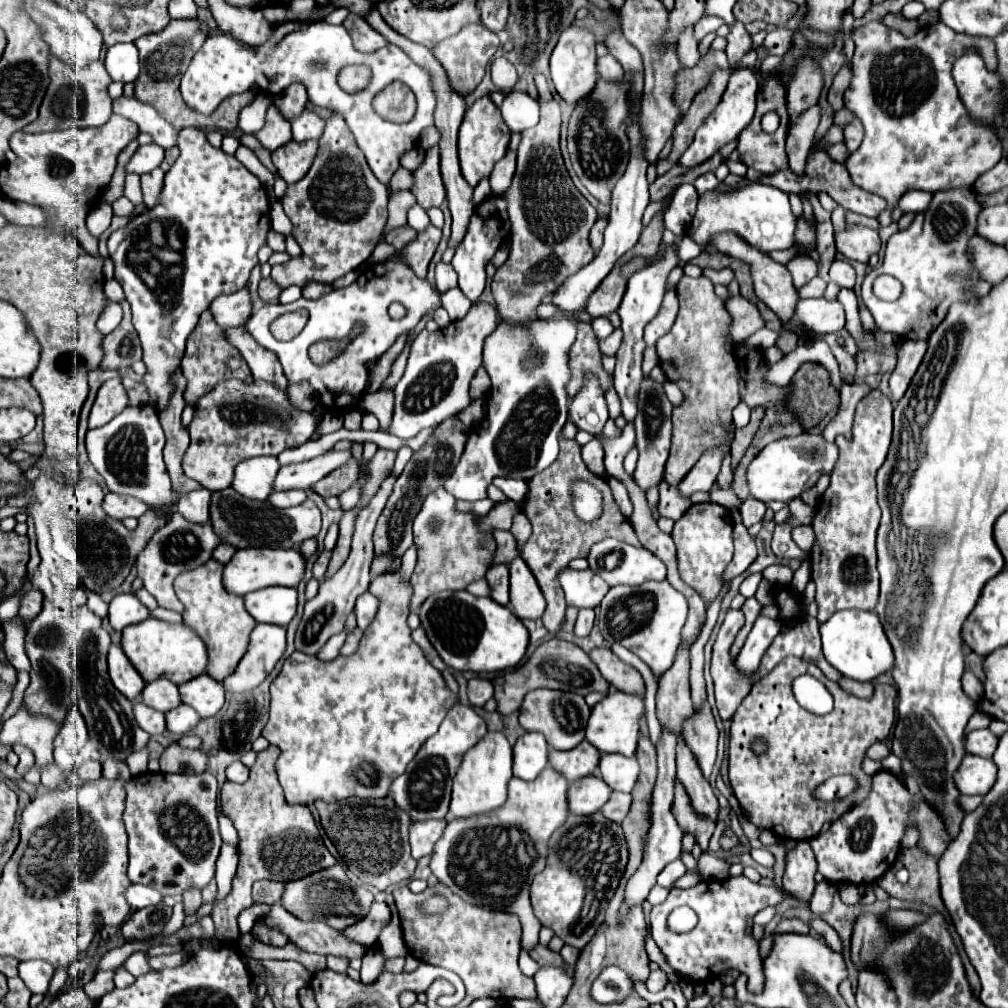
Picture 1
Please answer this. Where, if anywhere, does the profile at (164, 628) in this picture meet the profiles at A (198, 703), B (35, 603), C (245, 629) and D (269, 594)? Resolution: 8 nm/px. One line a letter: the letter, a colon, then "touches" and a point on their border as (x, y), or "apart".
A: touches (192, 678)
B: apart
C: touches (202, 641)
D: apart

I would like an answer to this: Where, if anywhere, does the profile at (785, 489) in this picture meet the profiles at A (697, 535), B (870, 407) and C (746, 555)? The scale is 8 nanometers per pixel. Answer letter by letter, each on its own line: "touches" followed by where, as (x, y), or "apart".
A: apart
B: touches (837, 457)
C: apart

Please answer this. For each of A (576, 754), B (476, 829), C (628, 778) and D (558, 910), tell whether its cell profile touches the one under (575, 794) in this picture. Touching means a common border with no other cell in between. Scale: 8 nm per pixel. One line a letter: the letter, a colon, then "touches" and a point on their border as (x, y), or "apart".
A: touches (583, 777)
B: touches (566, 798)
C: touches (604, 781)
D: touches (584, 815)

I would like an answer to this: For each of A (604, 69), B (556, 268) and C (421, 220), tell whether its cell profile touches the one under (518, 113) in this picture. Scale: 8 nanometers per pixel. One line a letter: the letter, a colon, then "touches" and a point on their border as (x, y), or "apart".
A: apart
B: touches (539, 117)
C: apart

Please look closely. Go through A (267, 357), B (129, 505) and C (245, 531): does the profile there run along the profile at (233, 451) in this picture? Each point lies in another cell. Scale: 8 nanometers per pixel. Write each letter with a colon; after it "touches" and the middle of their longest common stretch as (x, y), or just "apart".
A: touches (271, 382)
B: apart
C: touches (221, 489)

